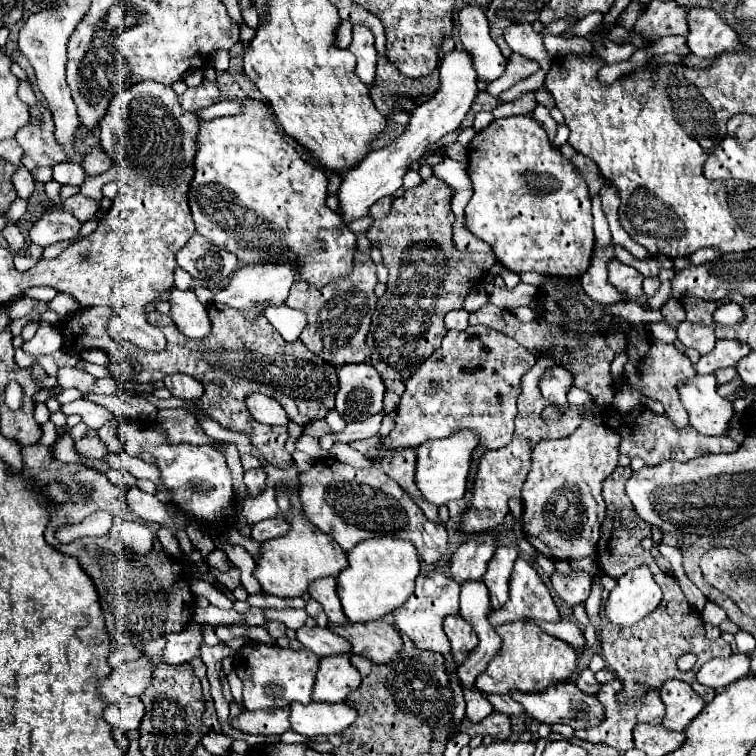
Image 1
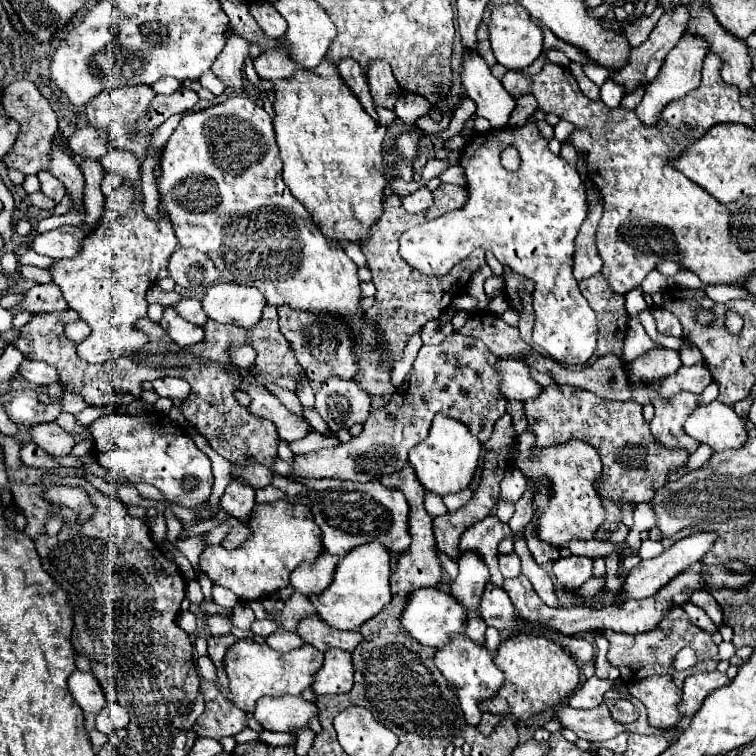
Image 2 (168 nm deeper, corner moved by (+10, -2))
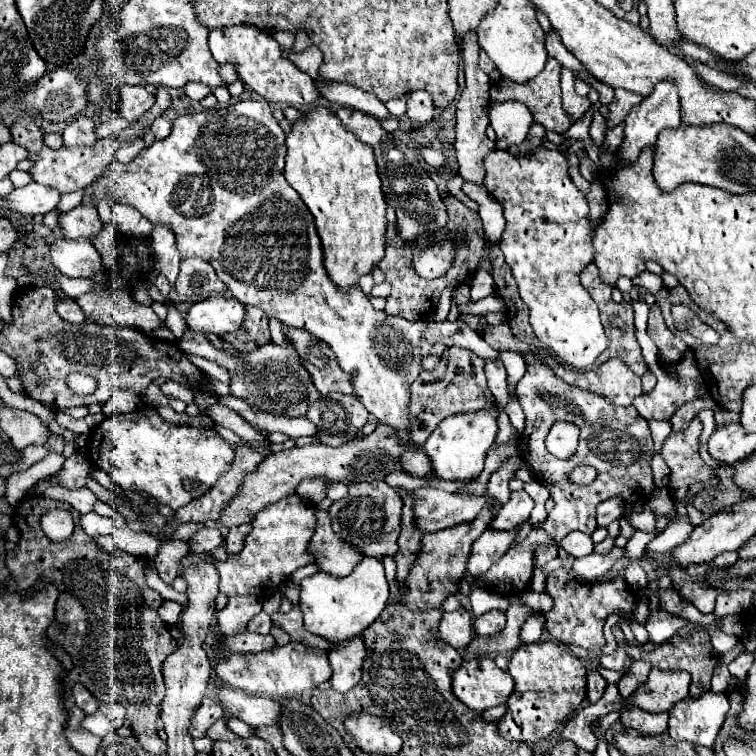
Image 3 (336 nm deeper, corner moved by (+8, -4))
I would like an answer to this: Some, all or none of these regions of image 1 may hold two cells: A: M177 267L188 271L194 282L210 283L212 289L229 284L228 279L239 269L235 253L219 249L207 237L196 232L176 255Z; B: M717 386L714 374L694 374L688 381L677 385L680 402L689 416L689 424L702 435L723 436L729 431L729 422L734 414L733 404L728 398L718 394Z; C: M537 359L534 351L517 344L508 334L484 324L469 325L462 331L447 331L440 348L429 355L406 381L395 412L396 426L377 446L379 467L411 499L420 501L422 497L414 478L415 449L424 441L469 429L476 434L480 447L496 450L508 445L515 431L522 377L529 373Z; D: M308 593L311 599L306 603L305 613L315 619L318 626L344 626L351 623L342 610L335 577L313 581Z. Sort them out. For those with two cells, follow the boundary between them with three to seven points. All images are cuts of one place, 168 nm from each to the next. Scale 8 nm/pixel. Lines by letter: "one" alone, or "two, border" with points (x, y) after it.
A: one
B: one
C: two, border (414, 449), (405, 447), (387, 451), (377, 461)
D: two, border (311, 598), (321, 606), (329, 625)

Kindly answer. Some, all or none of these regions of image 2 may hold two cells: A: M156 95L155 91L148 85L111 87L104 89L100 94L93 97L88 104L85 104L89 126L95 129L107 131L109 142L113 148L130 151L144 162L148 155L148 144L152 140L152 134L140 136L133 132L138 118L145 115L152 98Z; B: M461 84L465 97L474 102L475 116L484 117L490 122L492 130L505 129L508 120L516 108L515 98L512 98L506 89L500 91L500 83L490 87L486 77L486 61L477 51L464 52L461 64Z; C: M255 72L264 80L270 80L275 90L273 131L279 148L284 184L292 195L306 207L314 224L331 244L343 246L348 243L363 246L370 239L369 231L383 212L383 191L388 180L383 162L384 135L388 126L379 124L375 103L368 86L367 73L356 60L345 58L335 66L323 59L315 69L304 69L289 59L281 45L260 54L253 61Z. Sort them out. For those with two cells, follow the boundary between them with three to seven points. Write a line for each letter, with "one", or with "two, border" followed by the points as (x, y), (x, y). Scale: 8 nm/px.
A: one
B: one
C: two, border (337, 66), (337, 74), (341, 80), (361, 107), (378, 124)

